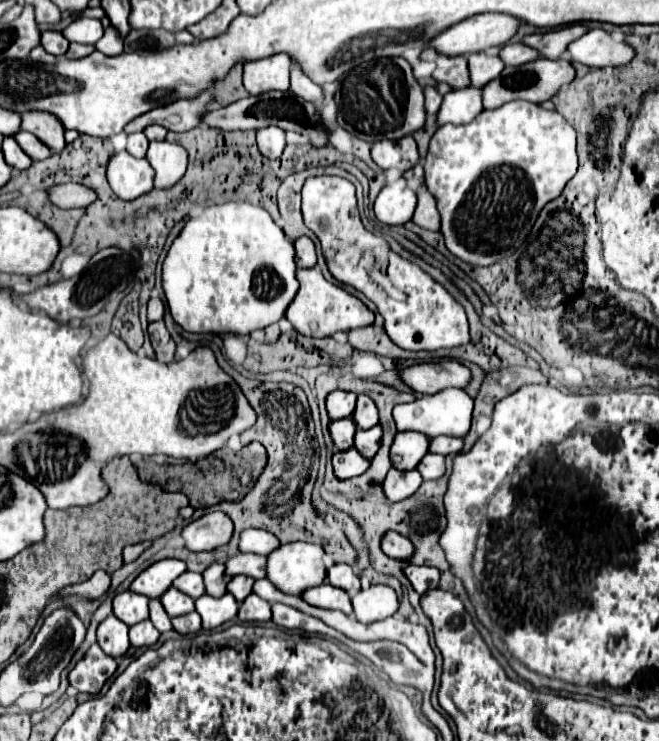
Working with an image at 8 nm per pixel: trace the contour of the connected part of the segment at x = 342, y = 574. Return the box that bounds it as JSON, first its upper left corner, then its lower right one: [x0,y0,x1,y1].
[327,564,359,596]

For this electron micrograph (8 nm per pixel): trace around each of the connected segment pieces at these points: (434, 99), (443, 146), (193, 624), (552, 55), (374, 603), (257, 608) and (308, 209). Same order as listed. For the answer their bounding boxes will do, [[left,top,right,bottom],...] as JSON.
[[423,88,443,116],[423,100,575,266],[171,612,201,634],[523,24,587,60],[353,584,399,624],[237,594,271,622],[303,176,469,350]]

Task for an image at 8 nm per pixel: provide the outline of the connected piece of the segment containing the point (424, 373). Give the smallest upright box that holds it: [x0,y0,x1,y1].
[399,360,471,394]

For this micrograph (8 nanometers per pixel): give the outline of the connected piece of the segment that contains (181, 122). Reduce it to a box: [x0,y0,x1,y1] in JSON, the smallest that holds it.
[123,90,211,134]

